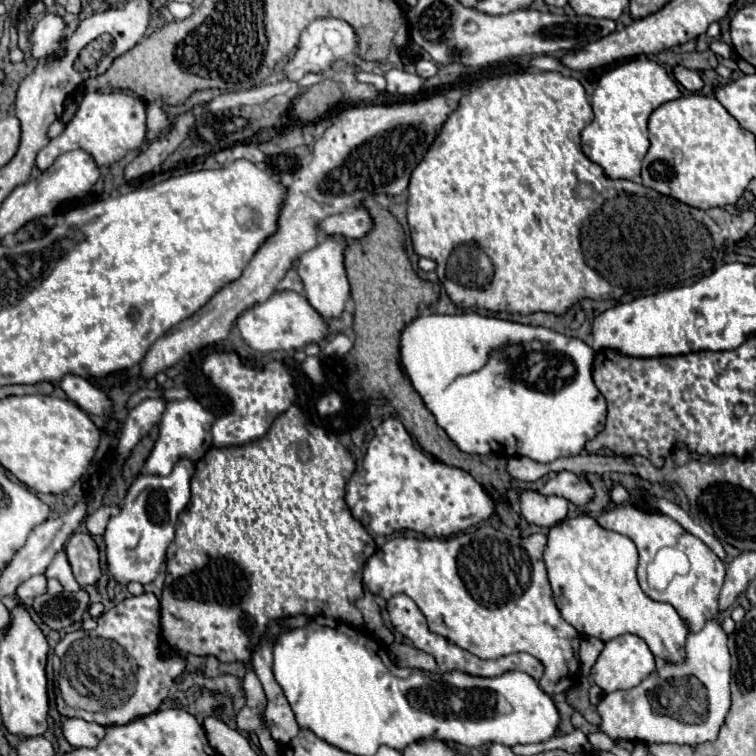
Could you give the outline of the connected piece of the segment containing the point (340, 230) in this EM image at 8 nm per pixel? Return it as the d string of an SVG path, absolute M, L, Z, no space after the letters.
M357 206L349 212L341 212L325 218L319 224L319 230L323 230L323 234L343 234L347 238L359 240L373 230L373 220L365 206Z

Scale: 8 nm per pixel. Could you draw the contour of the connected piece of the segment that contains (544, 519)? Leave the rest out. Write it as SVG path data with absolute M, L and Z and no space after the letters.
M523 490L519 492L519 506L521 516L529 524L551 528L567 516L569 502L561 496L543 496L535 490Z

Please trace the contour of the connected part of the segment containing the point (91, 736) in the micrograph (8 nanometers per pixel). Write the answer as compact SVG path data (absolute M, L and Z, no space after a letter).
M63 718L61 732L65 740L75 748L93 748L103 738L103 726L85 722L81 718Z

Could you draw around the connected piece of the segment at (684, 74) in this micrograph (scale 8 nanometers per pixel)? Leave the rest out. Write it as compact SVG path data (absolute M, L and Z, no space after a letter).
M675 66L675 78L689 92L701 92L703 90L703 80L701 80L699 72L695 72L695 70L687 70L687 68L681 68L681 66Z

